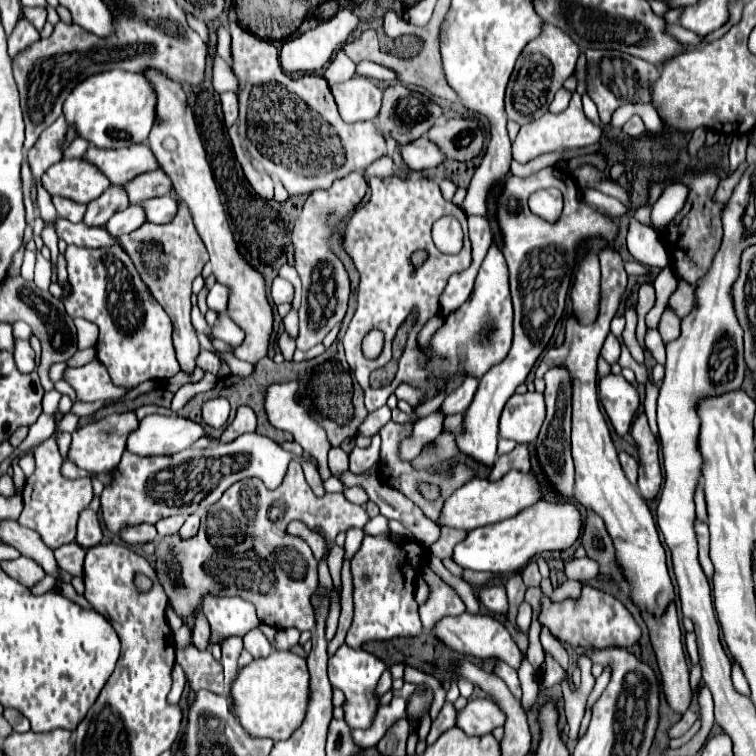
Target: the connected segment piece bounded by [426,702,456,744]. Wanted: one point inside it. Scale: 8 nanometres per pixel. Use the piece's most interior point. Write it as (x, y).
(445, 721)

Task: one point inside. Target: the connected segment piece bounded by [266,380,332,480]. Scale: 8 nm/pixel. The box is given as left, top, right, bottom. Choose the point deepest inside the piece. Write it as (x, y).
(284, 411)

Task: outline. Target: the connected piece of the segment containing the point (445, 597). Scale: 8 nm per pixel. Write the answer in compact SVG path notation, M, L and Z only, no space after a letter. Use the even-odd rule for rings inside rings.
M422 566L422 578L430 586L430 596L428 596L426 604L420 606L420 618L422 618L424 630L432 632L434 624L438 624L438 620L442 620L442 616L458 616L458 614L466 612L466 606L460 600L460 596L430 568Z

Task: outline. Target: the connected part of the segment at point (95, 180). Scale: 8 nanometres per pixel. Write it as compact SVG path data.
M82 158L56 162L50 166L50 172L42 176L42 182L52 196L58 194L82 204L96 200L110 186L110 180Z

